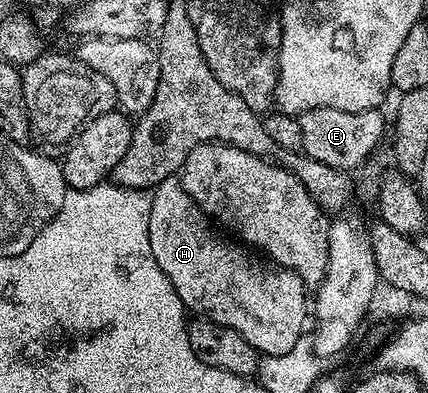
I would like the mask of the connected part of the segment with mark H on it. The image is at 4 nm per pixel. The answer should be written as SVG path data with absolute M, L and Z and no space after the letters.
M180 176L168 177L163 179L163 183L153 186L149 202L151 255L155 255L155 263L159 263L163 275L167 275L184 308L198 318L235 331L258 354L273 357L273 289L261 289L263 273L249 273L249 269L255 269L255 263L261 262L262 258L250 252L244 244L232 245L224 241L216 233L218 230L211 224L210 218L193 202L191 195L187 195Z

